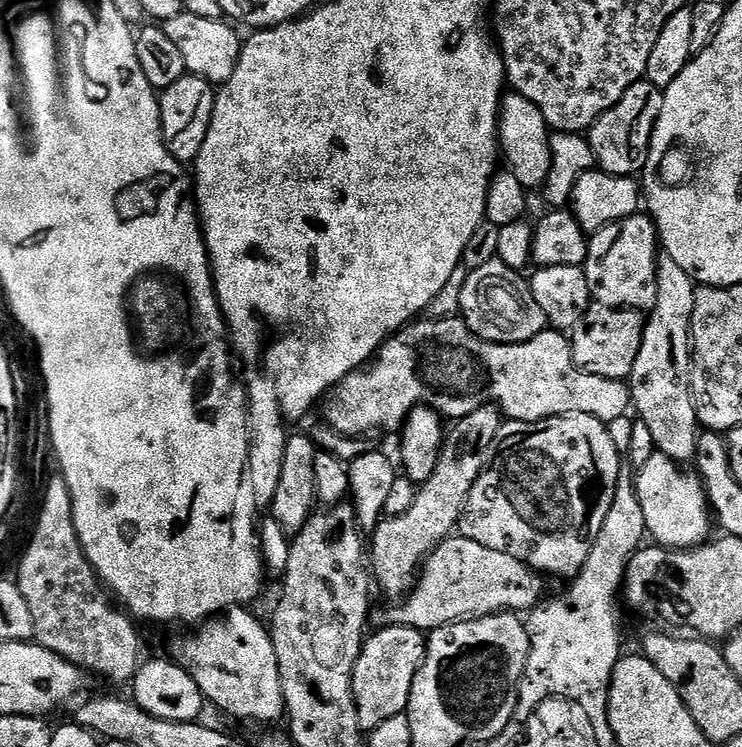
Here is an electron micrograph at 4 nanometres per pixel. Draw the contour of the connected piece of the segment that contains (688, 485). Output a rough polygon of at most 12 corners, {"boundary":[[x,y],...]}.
{"boundary":[[655,451],[634,476],[647,535],[669,550],[709,539],[699,475]]}

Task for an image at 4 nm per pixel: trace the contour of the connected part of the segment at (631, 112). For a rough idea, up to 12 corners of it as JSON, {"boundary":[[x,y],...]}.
{"boundary":[[642,79],[586,139],[599,171],[639,177],[663,91]]}

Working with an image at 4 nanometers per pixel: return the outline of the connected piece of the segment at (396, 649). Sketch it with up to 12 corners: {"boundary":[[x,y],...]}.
{"boundary":[[387,626],[352,671],[361,729],[407,713],[425,633]]}

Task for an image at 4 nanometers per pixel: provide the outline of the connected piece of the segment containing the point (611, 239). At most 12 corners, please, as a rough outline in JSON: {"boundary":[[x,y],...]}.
{"boundary":[[637,214],[591,233],[583,269],[602,308],[656,304],[658,237]]}

